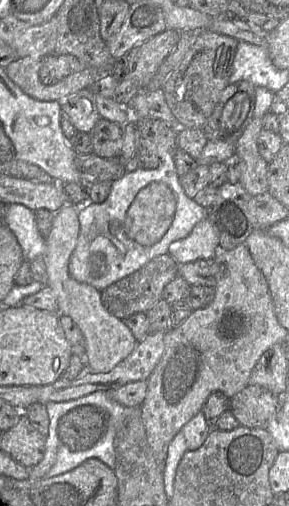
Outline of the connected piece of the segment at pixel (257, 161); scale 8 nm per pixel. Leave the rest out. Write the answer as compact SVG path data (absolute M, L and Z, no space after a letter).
M253 117L235 142L235 154L240 159L239 183L252 197L268 191L268 163L261 157L257 148L261 130L261 118Z

